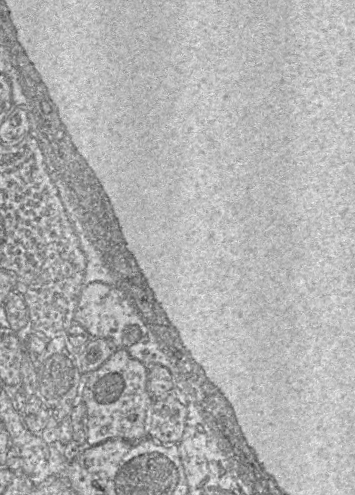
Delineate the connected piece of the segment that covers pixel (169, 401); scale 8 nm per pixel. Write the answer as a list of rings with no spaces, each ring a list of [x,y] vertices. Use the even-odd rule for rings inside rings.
[[[175,394],[152,401],[145,421],[147,438],[161,444],[178,444],[185,430],[186,418],[187,410]]]

